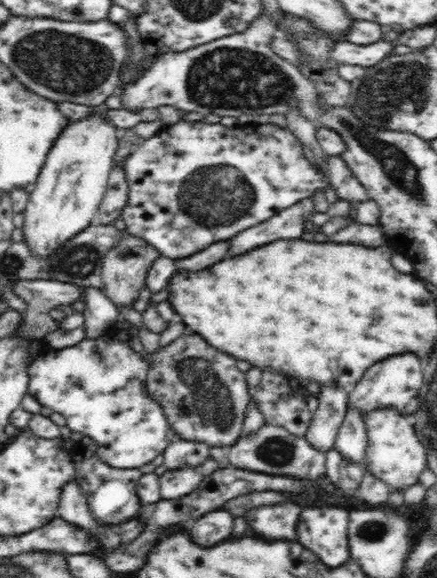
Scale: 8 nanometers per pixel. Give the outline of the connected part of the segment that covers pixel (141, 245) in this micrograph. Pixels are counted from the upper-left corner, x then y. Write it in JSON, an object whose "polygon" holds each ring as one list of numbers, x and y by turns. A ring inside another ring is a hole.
{"polygon":[[125,230,122,231,123,241,117,247,111,248,103,258,102,265,102,284,101,290,104,295,112,301,116,307,132,305,138,301,140,291,145,288,148,271,153,267,161,255,154,247,146,241,130,235]]}

